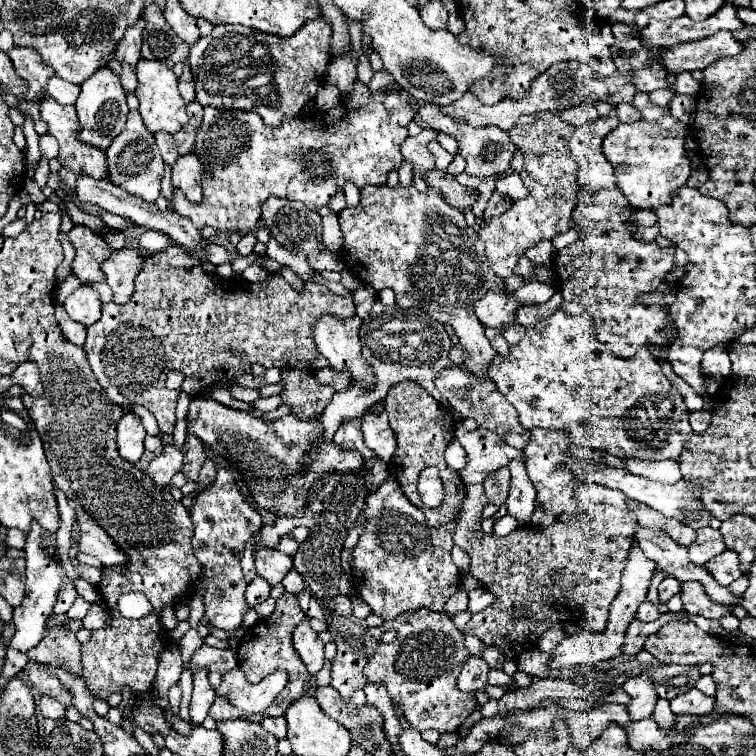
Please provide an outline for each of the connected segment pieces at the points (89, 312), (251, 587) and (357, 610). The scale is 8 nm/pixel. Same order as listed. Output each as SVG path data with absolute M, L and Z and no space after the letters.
M82 284L76 292L72 292L64 300L64 308L72 320L76 320L84 326L92 326L100 318L102 304L100 304L98 292L92 286Z
M256 576L250 584L248 584L248 590L246 590L246 602L250 606L256 606L258 602L262 602L264 598L270 596L270 586L260 578Z
M353 596L351 601L353 605L353 616L359 619L366 619L372 613L368 604L366 604L359 596Z

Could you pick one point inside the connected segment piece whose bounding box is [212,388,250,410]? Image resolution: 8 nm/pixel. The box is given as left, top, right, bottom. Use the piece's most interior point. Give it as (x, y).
(222, 395)

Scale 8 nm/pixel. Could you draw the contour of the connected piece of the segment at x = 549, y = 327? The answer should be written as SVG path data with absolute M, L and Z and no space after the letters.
M558 308L548 318L528 326L524 340L512 344L508 356L494 356L488 366L488 376L518 410L518 420L526 430L536 426L566 430L574 444L604 448L608 454L618 458L638 458L648 462L680 458L692 436L686 404L648 348L642 346L632 358L614 356L600 340L596 340L594 324L584 314L572 316Z

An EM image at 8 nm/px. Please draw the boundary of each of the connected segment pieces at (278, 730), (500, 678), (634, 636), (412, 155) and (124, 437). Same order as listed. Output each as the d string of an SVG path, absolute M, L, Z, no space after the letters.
M266 716L262 720L262 726L270 734L274 734L276 738L286 738L286 720L284 720L284 716Z
M490 670L490 678L488 684L496 684L496 686L514 686L514 678L504 672L504 670Z
M668 612L663 614L659 620L642 624L636 617L632 620L627 628L625 635L625 642L622 648L622 654L636 655L643 649L645 639L650 635L658 632L658 630L672 620L680 620L686 622L687 620L682 617L682 612L672 613Z
M424 128L418 136L414 138L406 138L404 144L402 144L402 160L404 162L410 162L412 164L412 172L414 176L424 176L428 170L434 168L434 160L432 160L432 154L426 150L426 144L430 140L436 140L436 130L432 128Z
M126 412L118 422L118 452L128 462L138 462L144 454L144 436L146 430L138 414Z

